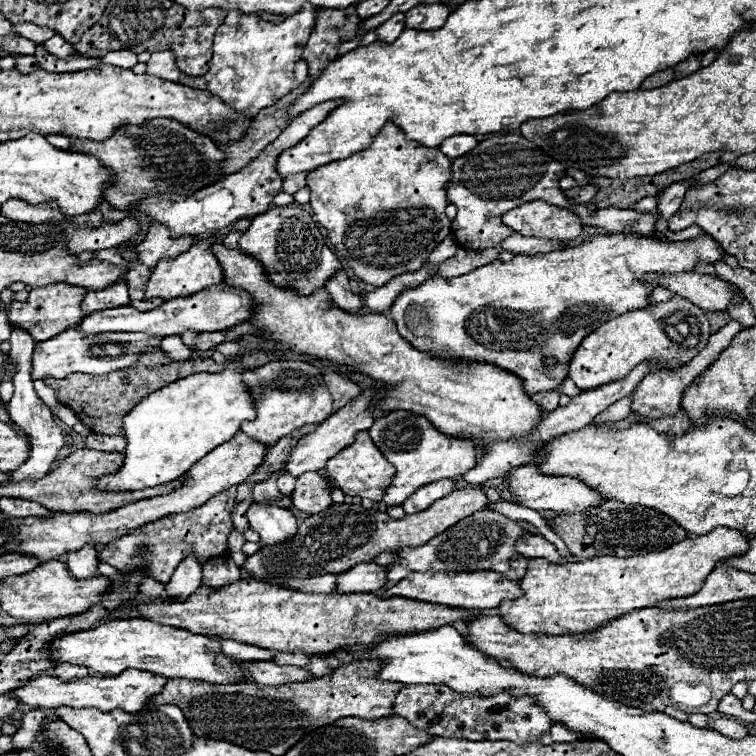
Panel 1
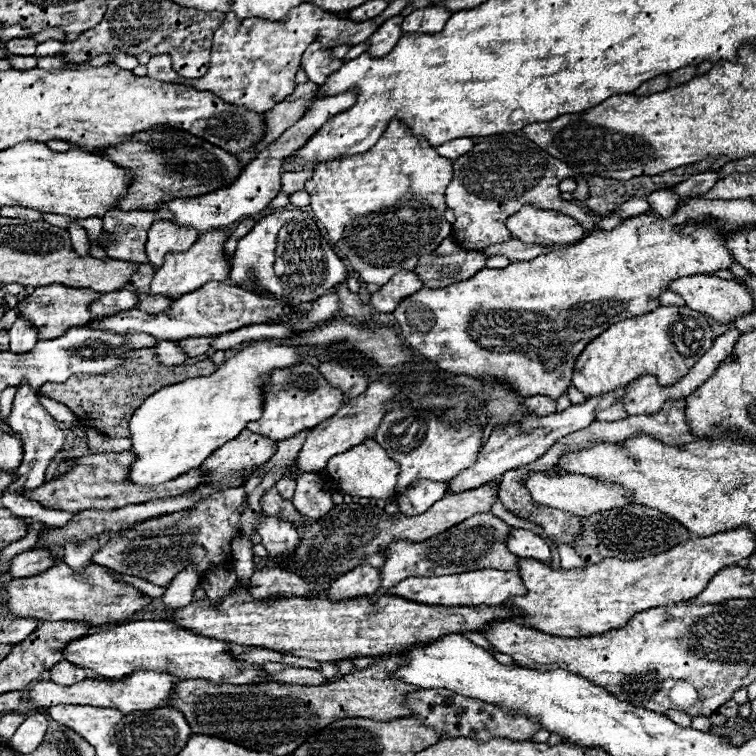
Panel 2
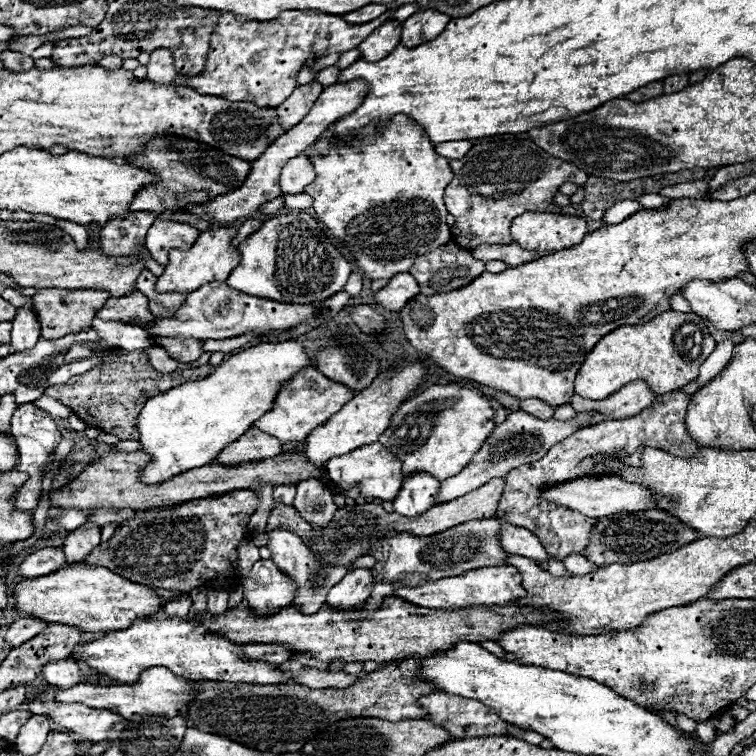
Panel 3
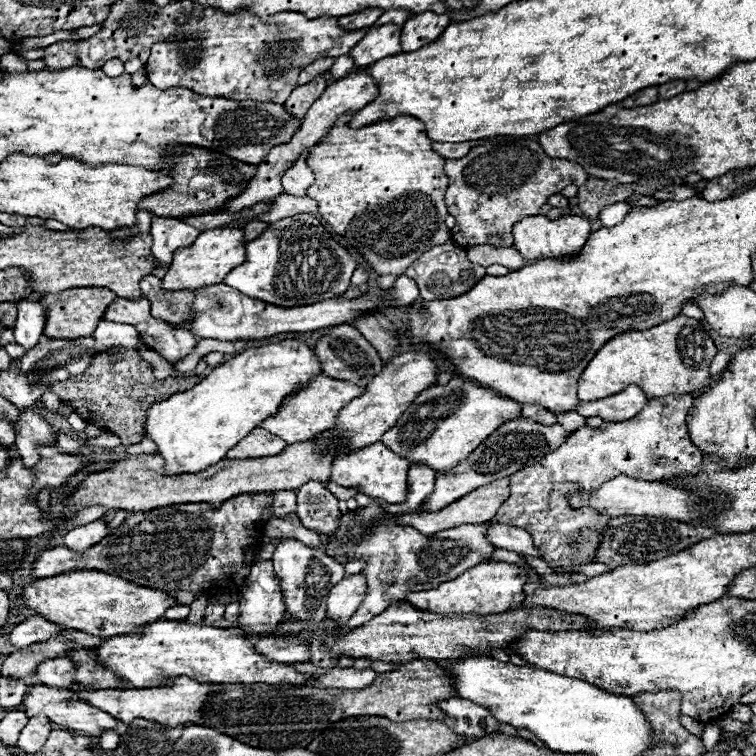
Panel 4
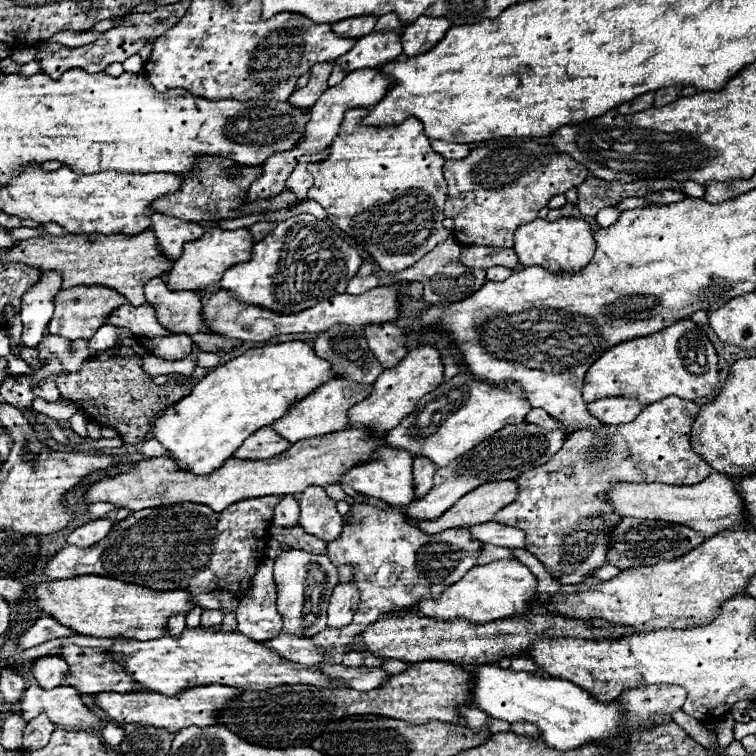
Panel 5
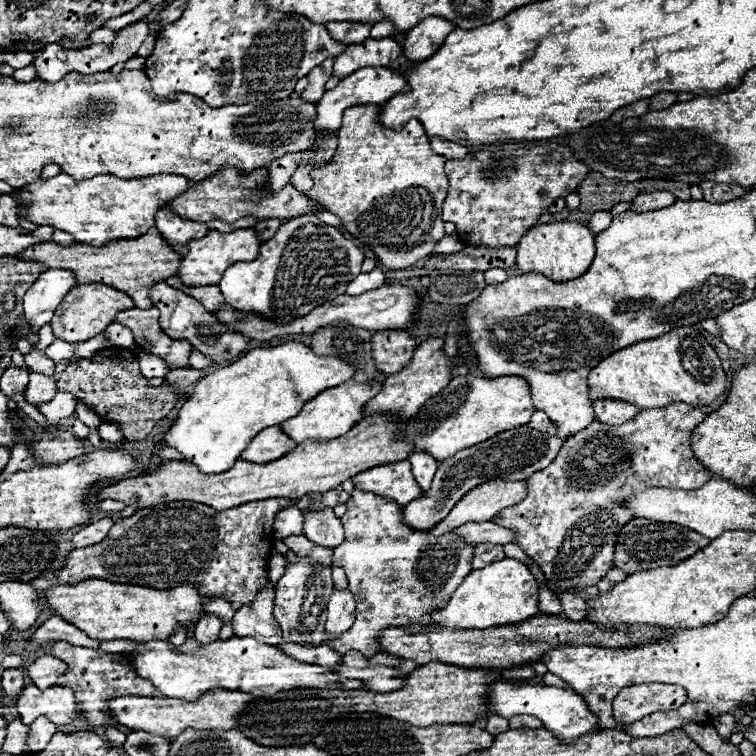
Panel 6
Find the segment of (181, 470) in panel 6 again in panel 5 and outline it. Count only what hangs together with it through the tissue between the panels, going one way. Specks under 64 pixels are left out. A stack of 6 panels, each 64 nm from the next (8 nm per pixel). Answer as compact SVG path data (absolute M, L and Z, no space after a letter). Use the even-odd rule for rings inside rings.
M348 428L336 434L326 434L318 438L308 438L292 444L284 454L266 458L266 460L238 460L230 458L222 464L216 472L208 476L196 476L192 472L182 472L174 460L160 456L160 458L144 458L138 464L132 464L128 472L106 476L94 484L90 484L84 492L84 502L108 502L116 508L130 508L132 512L144 508L156 508L164 504L178 504L178 502L194 502L206 504L214 512L222 512L234 502L246 498L260 498L260 496L284 496L284 494L300 494L310 484L316 486L330 486L340 480L344 470L358 464L358 460L366 460L372 450L386 446L384 436L378 440L370 440L364 428Z

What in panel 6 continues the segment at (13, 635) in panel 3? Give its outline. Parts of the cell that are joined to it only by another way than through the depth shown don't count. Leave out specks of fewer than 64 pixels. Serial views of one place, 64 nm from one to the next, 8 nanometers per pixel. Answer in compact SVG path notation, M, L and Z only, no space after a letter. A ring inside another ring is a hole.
M52 616L42 626L38 626L30 638L30 644L38 646L38 644L46 644L46 642L56 642L56 640L66 640L70 644L86 646L86 648L98 648L98 644L100 644L58 616Z

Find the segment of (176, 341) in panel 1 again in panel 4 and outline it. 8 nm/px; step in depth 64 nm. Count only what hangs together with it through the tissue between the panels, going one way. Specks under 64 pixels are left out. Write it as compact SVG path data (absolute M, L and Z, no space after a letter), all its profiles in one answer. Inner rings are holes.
M143 344L136 349L142 354L142 358L146 358L146 360L150 362L150 366L154 368L154 374L156 374L158 380L164 380L164 378L168 378L168 376L174 374L174 364L168 362L168 360L164 360L164 358L162 358L160 354L156 354L154 350L146 348Z

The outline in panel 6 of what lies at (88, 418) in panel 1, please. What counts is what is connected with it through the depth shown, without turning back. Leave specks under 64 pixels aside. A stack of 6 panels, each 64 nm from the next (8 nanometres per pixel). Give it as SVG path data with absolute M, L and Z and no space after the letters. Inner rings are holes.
M106 348L96 352L92 358L70 364L60 374L58 390L74 394L74 398L94 410L100 420L118 424L122 428L124 440L128 442L146 438L158 420L166 418L180 398L172 386L148 386L148 380L138 370L136 354L126 348Z

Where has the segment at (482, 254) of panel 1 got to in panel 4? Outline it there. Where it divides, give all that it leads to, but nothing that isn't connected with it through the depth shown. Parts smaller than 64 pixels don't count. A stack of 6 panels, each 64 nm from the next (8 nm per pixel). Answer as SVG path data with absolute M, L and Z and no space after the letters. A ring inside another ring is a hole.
M450 240L446 244L440 244L436 248L430 248L428 252L424 252L404 274L418 282L420 296L424 300L442 300L442 298L454 298L454 296L470 290L486 274L486 268L480 264L472 264L468 260L468 256L464 256L464 248L456 246Z

